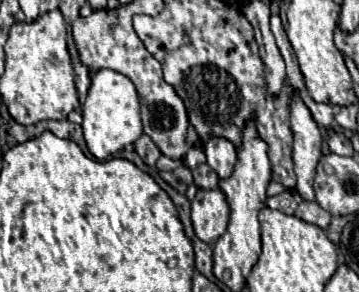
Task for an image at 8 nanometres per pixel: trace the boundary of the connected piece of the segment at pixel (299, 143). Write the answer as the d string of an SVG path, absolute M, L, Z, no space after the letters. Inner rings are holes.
M294 93L292 99L292 133L294 133L294 171L298 179L296 191L304 201L314 201L314 175L316 175L316 165L322 157L322 131L312 121L312 115L300 101L298 93Z

